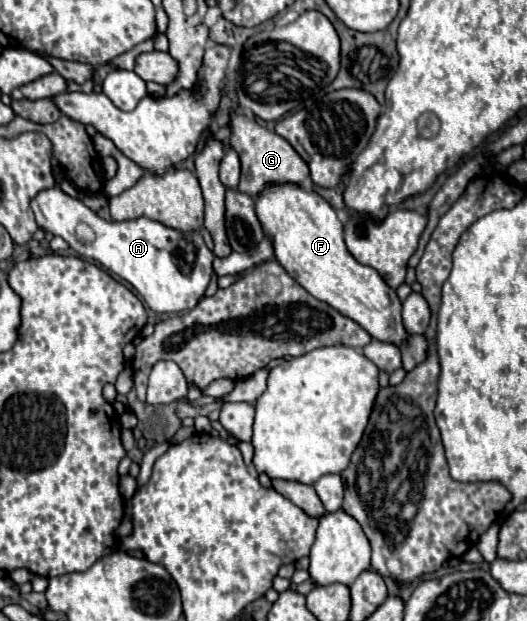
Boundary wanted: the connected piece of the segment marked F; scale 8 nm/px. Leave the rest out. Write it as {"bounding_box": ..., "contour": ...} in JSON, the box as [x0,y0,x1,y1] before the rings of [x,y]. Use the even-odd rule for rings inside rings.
{"bounding_box":[254,182,410,348],"contour":[[[290,182],[268,184],[254,202],[256,216],[272,242],[276,260],[302,288],[346,318],[358,322],[372,338],[398,348],[404,346],[410,334],[402,324],[402,302],[396,290],[392,290],[374,268],[354,260],[344,244],[342,222],[320,194]]]}

